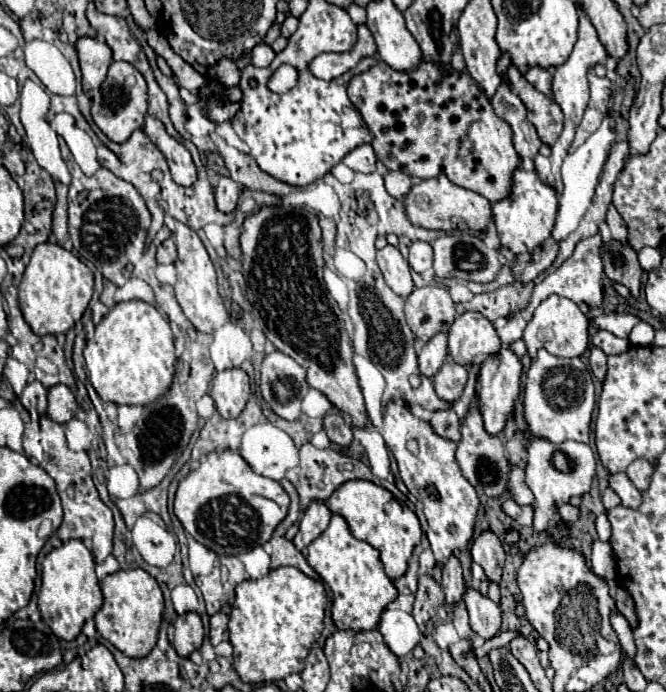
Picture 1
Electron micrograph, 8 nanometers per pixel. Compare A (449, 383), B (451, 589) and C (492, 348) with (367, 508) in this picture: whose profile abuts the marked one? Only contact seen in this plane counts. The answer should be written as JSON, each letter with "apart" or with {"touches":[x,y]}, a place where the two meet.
{"A":"apart","B":"apart","C":"apart"}

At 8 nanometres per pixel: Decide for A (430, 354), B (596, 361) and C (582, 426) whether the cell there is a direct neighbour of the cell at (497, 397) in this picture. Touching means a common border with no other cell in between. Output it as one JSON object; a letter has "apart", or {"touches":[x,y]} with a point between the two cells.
{"A":"apart","B":"apart","C":{"touches":[521,388]}}

